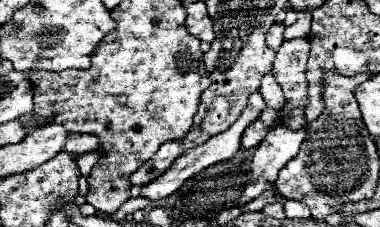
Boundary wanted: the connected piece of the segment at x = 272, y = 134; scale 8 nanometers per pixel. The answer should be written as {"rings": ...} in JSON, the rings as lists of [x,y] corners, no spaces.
{"rings":[[[275,125],[273,129],[269,129],[265,139],[255,147],[255,155],[251,161],[251,181],[249,187],[245,187],[239,205],[273,187],[283,165],[287,165],[287,161],[297,155],[305,129],[307,127],[293,131],[287,125]]]}

